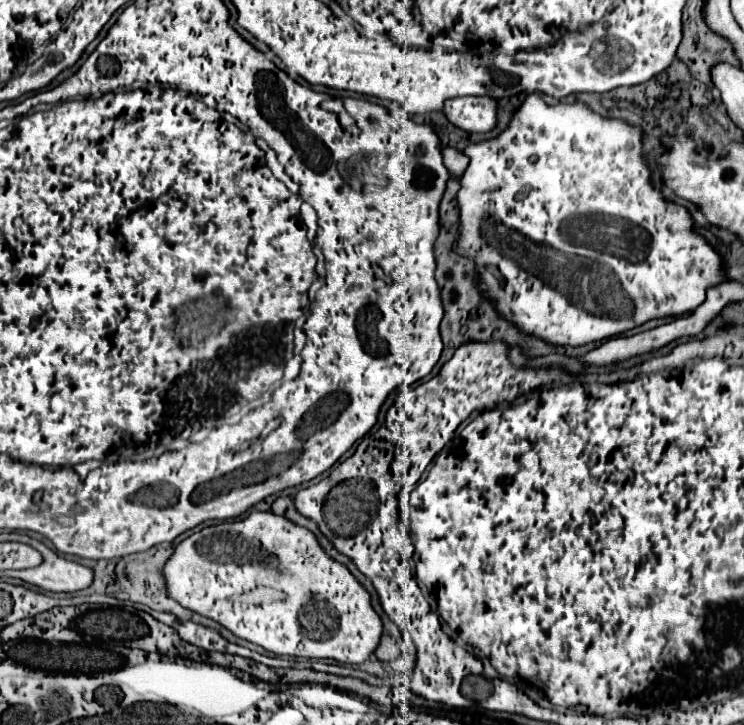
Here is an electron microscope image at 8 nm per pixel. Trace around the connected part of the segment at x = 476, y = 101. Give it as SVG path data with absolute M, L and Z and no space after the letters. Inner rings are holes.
M456 97L446 101L444 113L468 133L488 133L498 125L498 101L488 97Z

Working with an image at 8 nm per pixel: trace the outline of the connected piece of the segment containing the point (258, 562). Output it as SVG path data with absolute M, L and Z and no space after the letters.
M252 509L246 519L226 521L194 531L178 543L170 559L162 567L168 597L182 607L208 617L232 635L264 647L274 655L336 659L346 665L358 665L372 657L378 649L384 625L372 609L370 593L340 561L334 561L320 545L318 537L272 511Z

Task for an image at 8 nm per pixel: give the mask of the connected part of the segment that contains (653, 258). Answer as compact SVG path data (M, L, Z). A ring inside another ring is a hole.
M528 95L522 107L514 113L510 127L500 133L496 139L480 141L464 149L470 157L470 165L462 175L462 189L458 191L458 207L460 207L460 241L456 243L456 251L464 257L474 259L480 271L480 289L496 301L496 309L504 315L504 319L512 321L524 333L542 337L556 345L586 345L592 341L600 341L604 337L618 335L632 327L638 327L656 317L682 315L686 311L694 311L706 299L706 289L724 281L724 273L720 267L718 253L706 243L704 237L692 231L692 217L680 205L668 203L662 199L660 191L656 191L648 183L650 171L642 163L642 143L640 129L626 125L624 121L614 121L592 113L584 103L572 105L548 105L538 95Z

